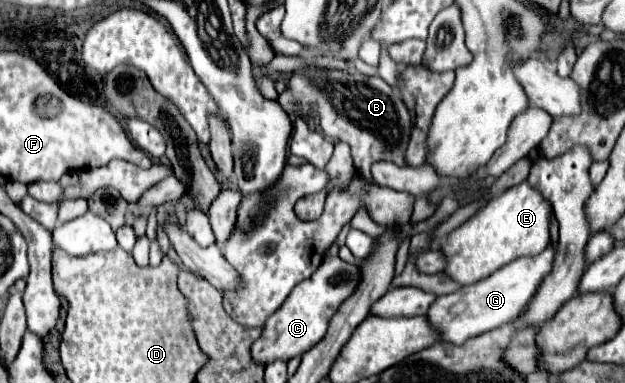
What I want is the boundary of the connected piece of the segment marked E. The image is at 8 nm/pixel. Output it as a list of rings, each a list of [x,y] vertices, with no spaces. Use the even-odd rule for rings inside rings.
[[[526,181],[492,197],[478,213],[454,229],[440,247],[446,261],[446,277],[458,285],[472,285],[518,257],[540,255],[550,243],[550,203]]]

